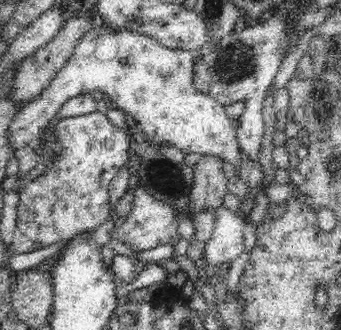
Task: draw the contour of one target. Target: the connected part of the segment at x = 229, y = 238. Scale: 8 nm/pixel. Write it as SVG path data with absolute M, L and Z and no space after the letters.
M220 209L216 211L215 226L211 239L207 242L203 254L203 259L209 266L214 266L215 272L217 265L225 263L232 263L237 257L241 256L245 251L244 246L244 224L246 219L241 219L239 214L233 211Z

